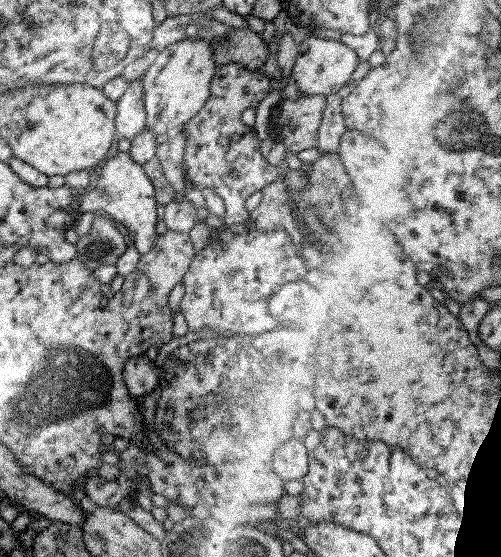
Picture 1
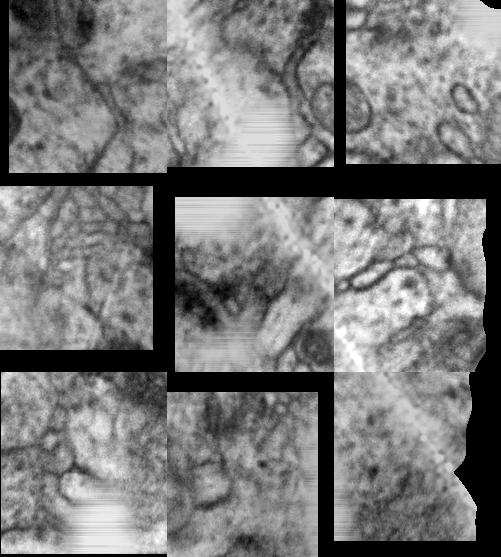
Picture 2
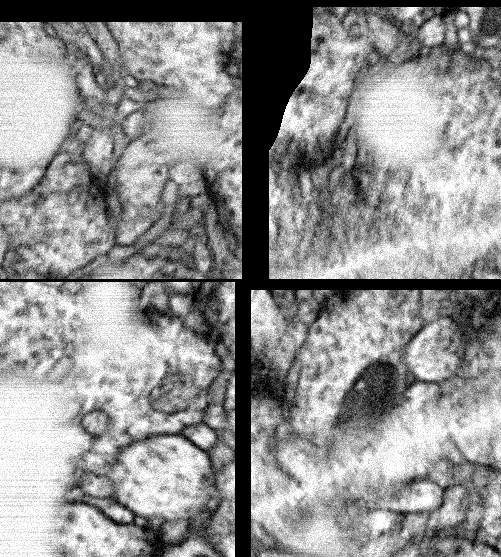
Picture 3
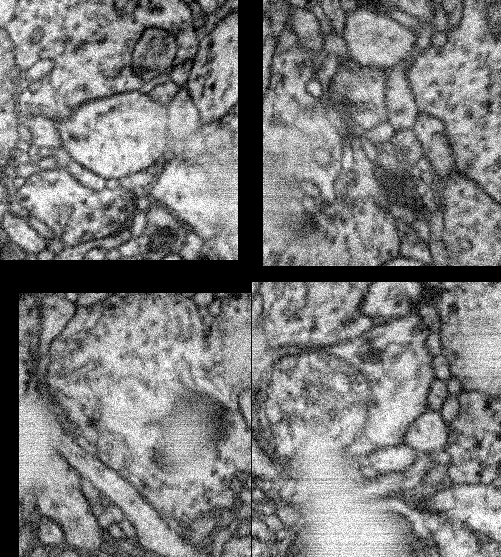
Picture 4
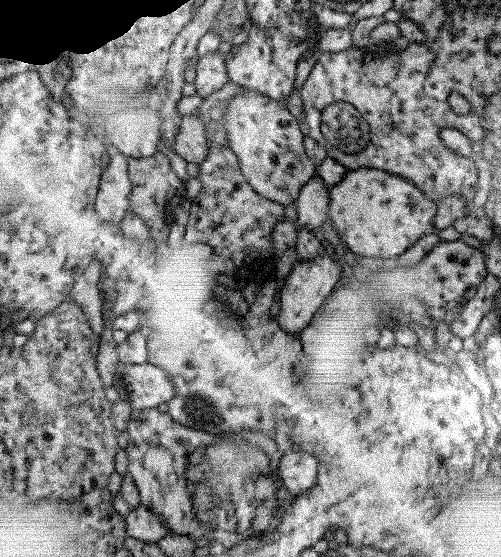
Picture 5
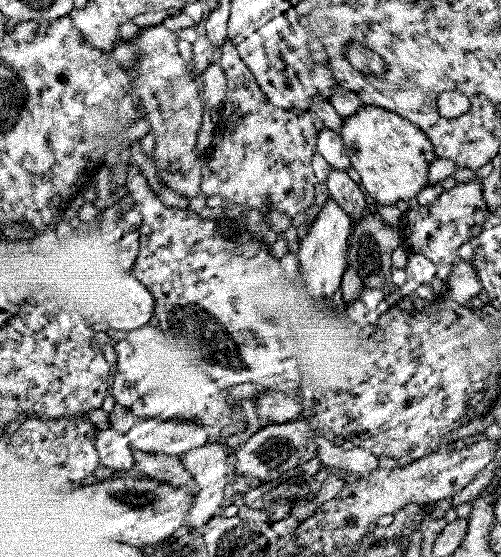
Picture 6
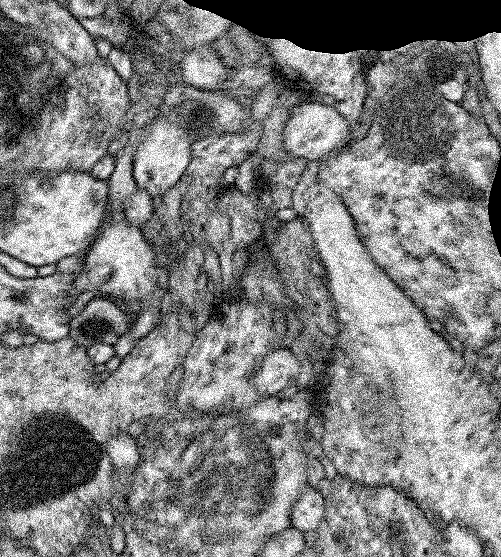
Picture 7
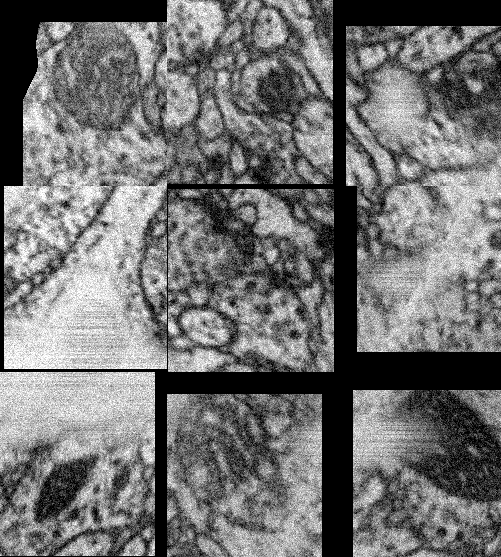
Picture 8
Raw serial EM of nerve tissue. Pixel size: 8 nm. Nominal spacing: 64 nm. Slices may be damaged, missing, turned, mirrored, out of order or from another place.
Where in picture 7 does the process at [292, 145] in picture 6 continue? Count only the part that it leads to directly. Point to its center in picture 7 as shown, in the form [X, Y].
[206, 189]

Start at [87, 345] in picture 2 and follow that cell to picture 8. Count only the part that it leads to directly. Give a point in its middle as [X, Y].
[209, 329]

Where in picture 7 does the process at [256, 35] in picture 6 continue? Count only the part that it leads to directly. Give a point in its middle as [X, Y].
[161, 156]

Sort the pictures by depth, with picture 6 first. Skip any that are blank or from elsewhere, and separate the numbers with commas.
6, 3, 2, 5, 4, 1, 7, 8

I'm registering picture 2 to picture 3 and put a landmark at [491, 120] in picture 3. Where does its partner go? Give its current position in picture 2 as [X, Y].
[280, 451]

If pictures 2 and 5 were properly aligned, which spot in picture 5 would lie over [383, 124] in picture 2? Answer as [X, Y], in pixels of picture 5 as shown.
[384, 141]

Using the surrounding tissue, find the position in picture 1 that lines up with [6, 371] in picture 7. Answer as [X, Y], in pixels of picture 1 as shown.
[14, 293]

